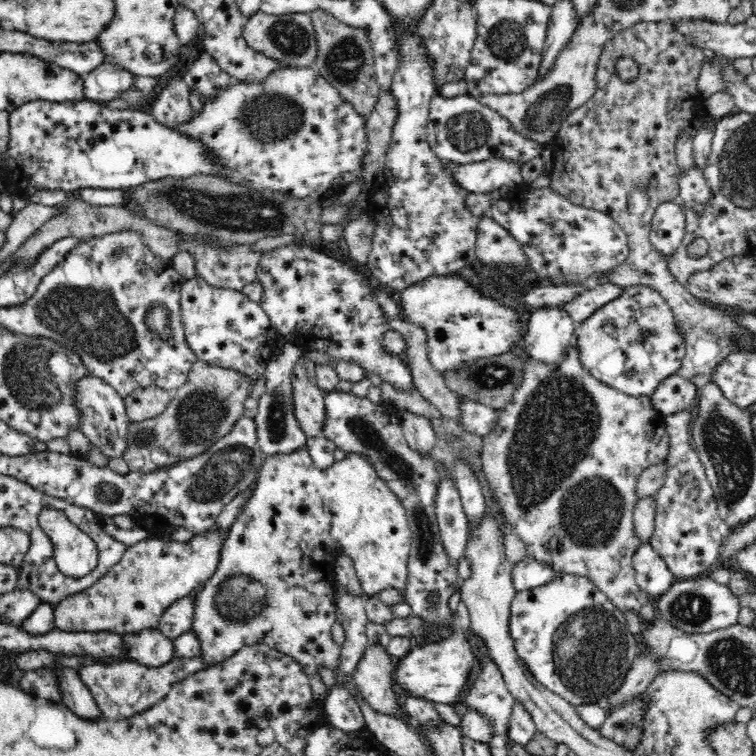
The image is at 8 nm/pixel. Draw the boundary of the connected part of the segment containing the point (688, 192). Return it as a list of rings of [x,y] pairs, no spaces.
[[[692,164],[688,170],[678,170],[678,200],[685,202],[694,212],[702,210],[706,206],[706,202],[710,202],[710,187],[706,184],[706,179],[702,170],[697,164]]]

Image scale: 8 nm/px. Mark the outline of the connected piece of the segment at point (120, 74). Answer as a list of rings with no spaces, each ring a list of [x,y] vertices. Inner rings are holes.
[[[102,63],[83,79],[85,98],[110,102],[135,86],[135,74],[112,63]]]

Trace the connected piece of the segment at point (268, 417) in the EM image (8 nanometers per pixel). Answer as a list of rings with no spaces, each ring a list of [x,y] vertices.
[[[287,343],[279,354],[271,359],[265,376],[265,392],[258,401],[258,412],[252,418],[256,423],[257,445],[263,456],[279,453],[292,453],[307,445],[308,436],[301,429],[300,423],[294,414],[292,370],[303,351]]]

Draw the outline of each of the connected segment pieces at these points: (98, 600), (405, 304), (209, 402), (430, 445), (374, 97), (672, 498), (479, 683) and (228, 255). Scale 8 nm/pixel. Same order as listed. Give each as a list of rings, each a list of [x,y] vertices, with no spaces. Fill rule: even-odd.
[[[218,529],[194,535],[186,542],[160,541],[157,537],[137,542],[127,547],[122,560],[102,578],[86,590],[80,590],[64,598],[54,607],[54,628],[64,632],[113,632],[119,635],[135,635],[141,630],[156,629],[162,614],[177,600],[194,595],[212,578],[217,569],[223,542]]]
[[[460,276],[428,277],[408,286],[396,297],[405,320],[426,332],[430,362],[440,373],[459,370],[480,358],[505,354],[521,340],[522,324],[516,310],[502,306]]]
[[[197,360],[196,362],[194,362],[194,366],[192,368],[192,371],[190,372],[190,375],[187,377],[186,383],[184,384],[184,386],[177,388],[173,392],[171,401],[166,407],[166,410],[162,412],[162,414],[159,414],[157,417],[154,418],[148,418],[145,421],[128,422],[125,439],[125,444],[127,444],[126,451],[120,457],[127,462],[130,471],[142,471],[144,473],[148,473],[160,470],[164,467],[168,467],[170,466],[170,464],[186,460],[186,458],[190,458],[190,456],[198,456],[200,454],[203,454],[203,452],[206,451],[212,443],[216,443],[218,441],[218,438],[226,437],[226,434],[229,434],[230,430],[232,430],[232,426],[234,426],[234,423],[240,417],[242,417],[244,401],[246,400],[246,398],[248,398],[248,390],[250,390],[250,386],[251,382],[249,382],[247,378],[241,376],[238,372],[235,372],[234,370],[224,370],[222,368],[219,368],[218,366],[211,366],[210,364],[207,364],[207,362]]]
[[[410,411],[399,413],[403,436],[406,443],[421,456],[430,456],[436,444],[436,434],[428,421],[428,417],[421,417]]]
[[[322,9],[313,10],[308,13],[308,17],[312,19],[317,44],[312,68],[334,86],[350,105],[354,105],[354,109],[366,117],[376,107],[382,92],[376,78],[375,58],[367,30],[348,26]]]
[[[690,409],[665,418],[669,448],[662,463],[666,472],[662,478],[662,488],[652,496],[656,499],[656,514],[649,543],[678,580],[706,575],[720,556],[724,535],[713,487],[691,443],[690,418]]]
[[[488,655],[478,659],[478,671],[469,690],[463,700],[490,723],[492,736],[507,735],[516,699],[508,690],[500,669],[494,666],[494,661]]]
[[[182,241],[179,247],[194,255],[197,274],[216,288],[241,291],[243,286],[254,282],[261,253],[250,251],[248,245],[235,245],[234,249],[226,251],[198,245],[196,241]]]

